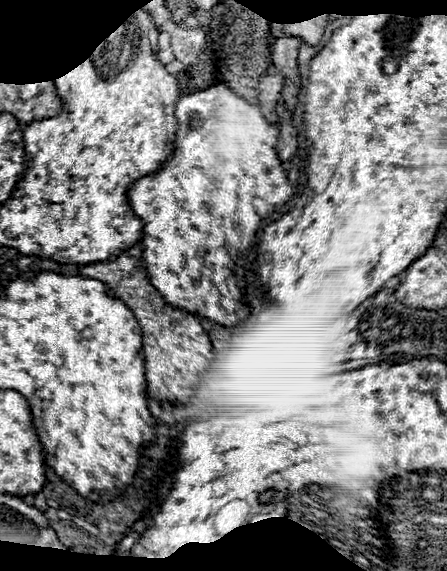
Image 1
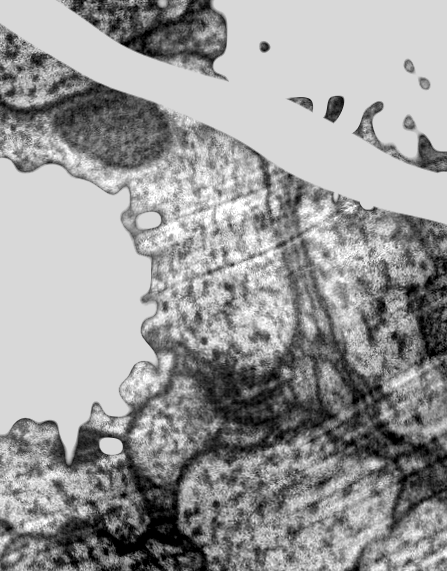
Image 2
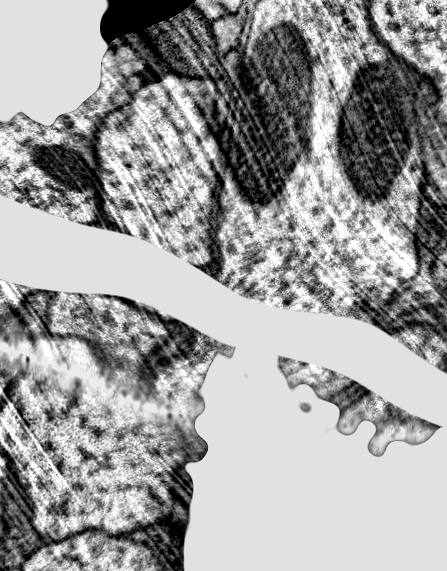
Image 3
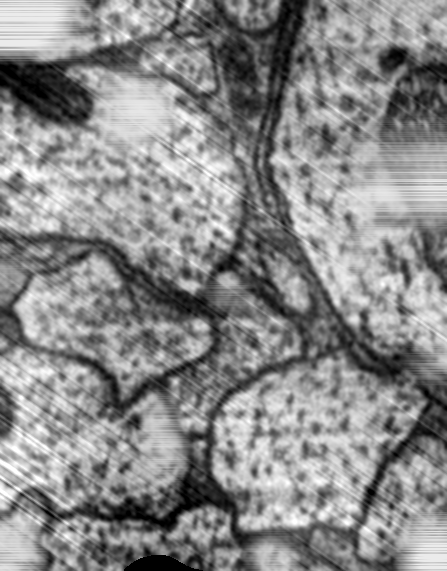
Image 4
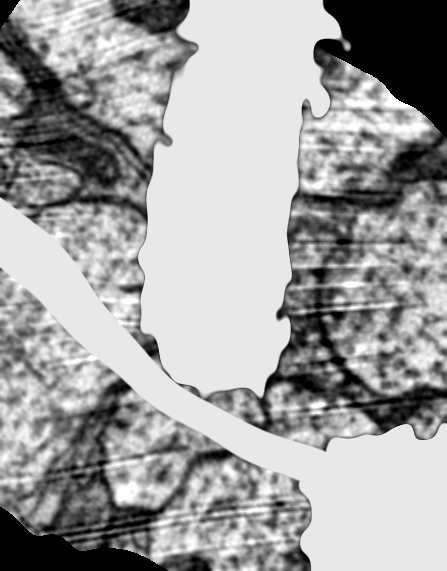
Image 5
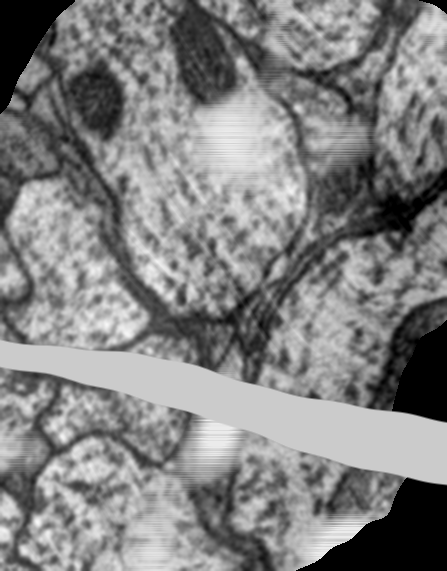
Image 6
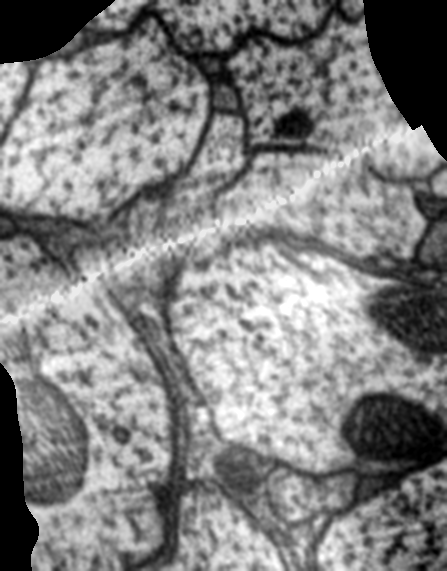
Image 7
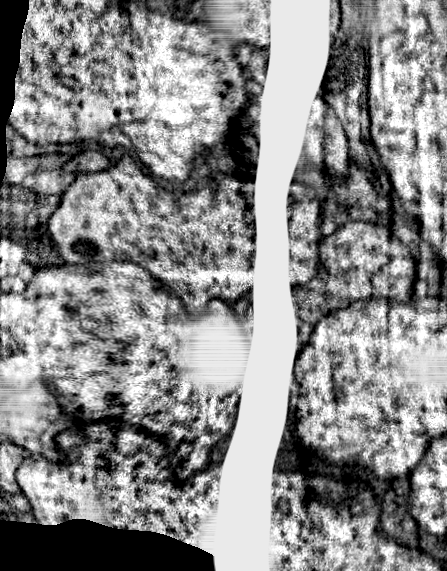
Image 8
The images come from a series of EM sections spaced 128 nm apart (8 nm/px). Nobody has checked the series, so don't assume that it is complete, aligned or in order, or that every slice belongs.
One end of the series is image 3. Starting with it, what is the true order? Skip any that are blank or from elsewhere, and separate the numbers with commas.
3, 2, 7, 6, 4, 5, 1, 8

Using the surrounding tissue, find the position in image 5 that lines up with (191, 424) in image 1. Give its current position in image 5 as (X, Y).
(311, 182)

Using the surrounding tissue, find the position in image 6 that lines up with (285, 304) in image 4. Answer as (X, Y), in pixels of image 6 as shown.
(217, 365)

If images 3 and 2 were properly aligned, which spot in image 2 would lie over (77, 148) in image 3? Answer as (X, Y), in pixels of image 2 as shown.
(46, 440)

